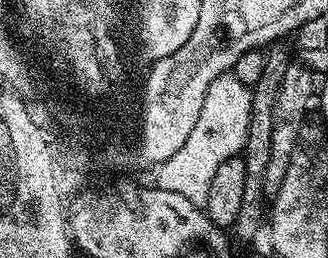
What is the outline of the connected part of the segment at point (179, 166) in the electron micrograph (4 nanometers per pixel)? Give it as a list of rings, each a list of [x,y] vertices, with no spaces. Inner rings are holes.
[[[233,74],[213,78],[205,100],[201,102],[201,112],[197,114],[197,124],[185,138],[185,144],[168,160],[158,165],[158,187],[173,190],[181,198],[200,206],[209,198],[209,182],[217,172],[217,166],[229,158],[240,155],[245,147],[245,134],[249,130],[251,113],[251,88],[243,84]]]

